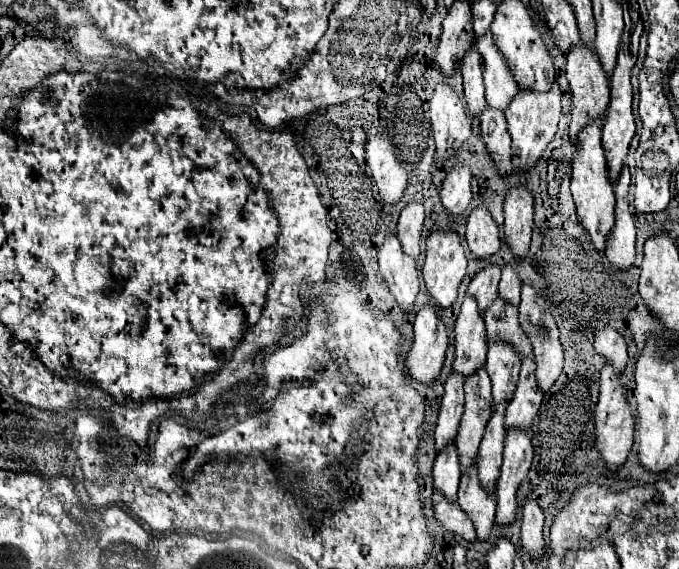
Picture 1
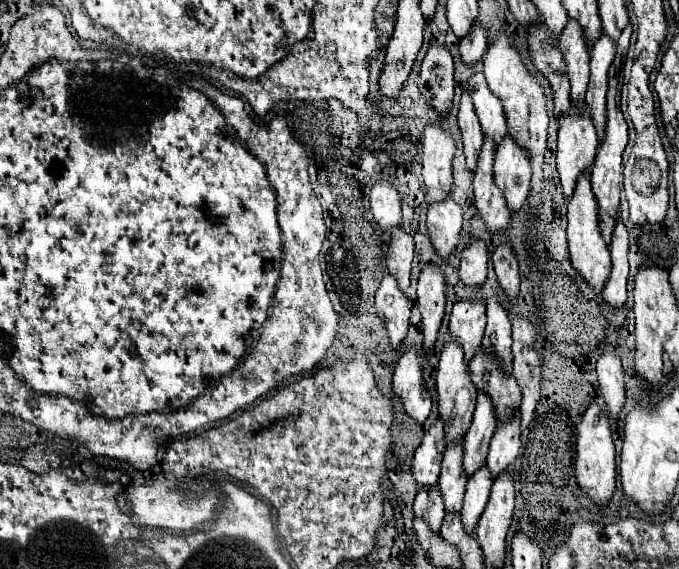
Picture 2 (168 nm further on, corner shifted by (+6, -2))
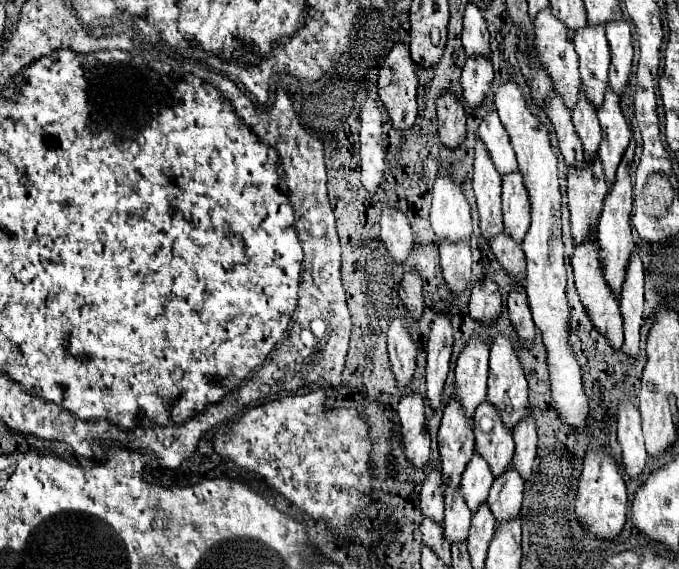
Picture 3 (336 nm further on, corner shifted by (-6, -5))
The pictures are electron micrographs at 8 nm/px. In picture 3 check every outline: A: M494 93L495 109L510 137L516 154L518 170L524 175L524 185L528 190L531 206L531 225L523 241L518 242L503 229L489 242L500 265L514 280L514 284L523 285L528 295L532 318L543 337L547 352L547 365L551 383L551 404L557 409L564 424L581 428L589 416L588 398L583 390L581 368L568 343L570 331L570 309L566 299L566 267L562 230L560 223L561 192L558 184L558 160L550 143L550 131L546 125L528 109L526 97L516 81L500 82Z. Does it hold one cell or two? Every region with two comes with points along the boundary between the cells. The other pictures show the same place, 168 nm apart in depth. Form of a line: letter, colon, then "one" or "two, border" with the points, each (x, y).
A: two, border (521, 242), (521, 249), (526, 263), (522, 284)

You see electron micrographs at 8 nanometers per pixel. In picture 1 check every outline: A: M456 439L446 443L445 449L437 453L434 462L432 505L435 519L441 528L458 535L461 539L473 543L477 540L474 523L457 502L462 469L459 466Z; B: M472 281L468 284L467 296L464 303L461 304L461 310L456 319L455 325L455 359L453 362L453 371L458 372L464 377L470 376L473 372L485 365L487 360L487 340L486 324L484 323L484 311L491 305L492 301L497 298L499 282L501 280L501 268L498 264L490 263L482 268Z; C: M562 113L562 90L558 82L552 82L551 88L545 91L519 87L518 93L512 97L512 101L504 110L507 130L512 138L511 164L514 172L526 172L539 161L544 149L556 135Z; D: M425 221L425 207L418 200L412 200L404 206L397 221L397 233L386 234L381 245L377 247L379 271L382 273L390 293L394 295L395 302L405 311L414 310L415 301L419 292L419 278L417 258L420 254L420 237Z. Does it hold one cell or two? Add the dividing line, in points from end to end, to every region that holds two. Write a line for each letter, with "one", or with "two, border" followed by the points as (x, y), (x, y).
A: two, border (434, 490), (438, 490), (448, 500), (456, 501)
B: two, border (467, 294), (469, 293), (475, 299), (477, 307), (482, 313)
C: one
D: two, border (397, 233), (401, 248), (415, 259)

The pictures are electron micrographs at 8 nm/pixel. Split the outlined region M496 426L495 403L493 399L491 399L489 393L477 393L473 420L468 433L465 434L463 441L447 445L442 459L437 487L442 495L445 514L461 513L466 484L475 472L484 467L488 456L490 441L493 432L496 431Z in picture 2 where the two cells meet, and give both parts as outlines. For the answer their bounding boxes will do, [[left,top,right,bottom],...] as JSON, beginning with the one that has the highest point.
[[462,393,496,479],[437,441,469,514]]

